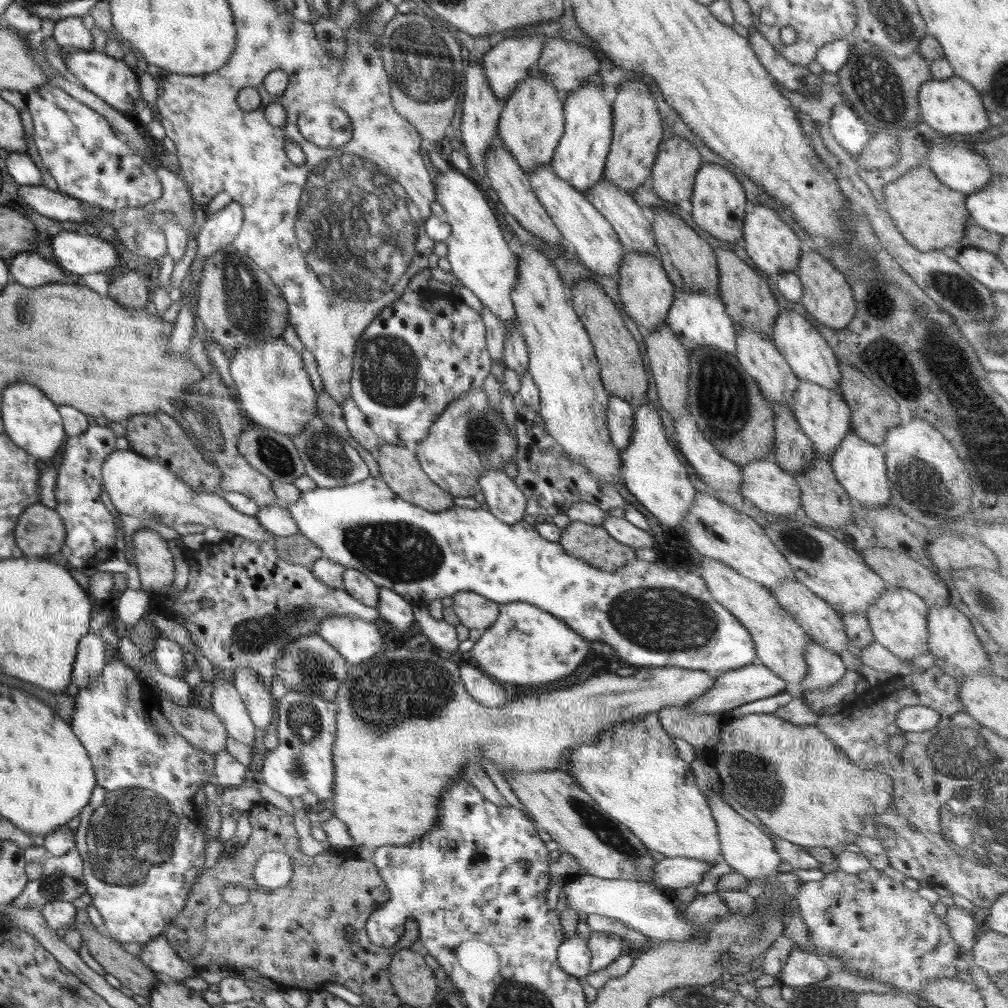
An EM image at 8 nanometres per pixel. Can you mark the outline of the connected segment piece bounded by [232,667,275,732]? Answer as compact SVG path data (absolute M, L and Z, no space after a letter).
M242 667L233 676L233 686L246 705L249 717L258 732L273 727L275 711L271 694L264 688L261 676L251 668Z

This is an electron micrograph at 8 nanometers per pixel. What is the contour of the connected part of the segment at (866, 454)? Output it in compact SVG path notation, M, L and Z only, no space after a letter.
M851 430L844 437L837 451L832 454L830 463L837 481L852 499L856 499L861 504L861 508L864 510L877 508L877 506L891 502L885 453L882 446L862 440Z

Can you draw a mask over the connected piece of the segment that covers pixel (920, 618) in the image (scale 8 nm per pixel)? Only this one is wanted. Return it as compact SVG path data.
M888 586L886 591L876 599L865 617L876 642L887 648L894 656L901 659L914 658L929 652L926 630L926 618L929 606L914 592L904 588Z

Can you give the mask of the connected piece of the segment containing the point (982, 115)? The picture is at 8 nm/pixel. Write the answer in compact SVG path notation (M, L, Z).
M960 77L948 78L948 80L928 80L920 86L919 92L920 122L929 124L934 131L946 139L956 136L963 138L968 134L976 134L990 127L987 111L983 106L978 92Z

